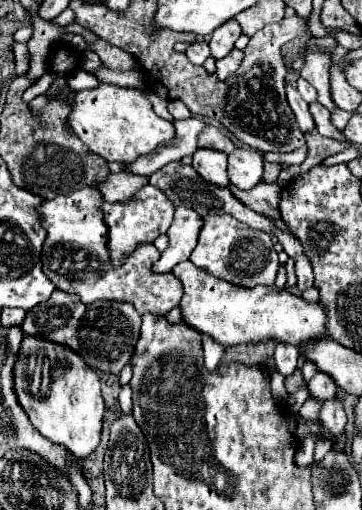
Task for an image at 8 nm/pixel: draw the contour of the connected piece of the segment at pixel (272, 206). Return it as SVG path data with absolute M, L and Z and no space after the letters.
M276 182L272 184L256 184L252 190L244 192L244 190L238 190L234 186L230 186L232 194L242 202L246 204L248 208L252 208L254 212L270 218L270 222L282 230L282 232L288 232L290 234L290 228L284 224L282 216L280 216L280 210L278 210L278 200L280 200L280 186Z

